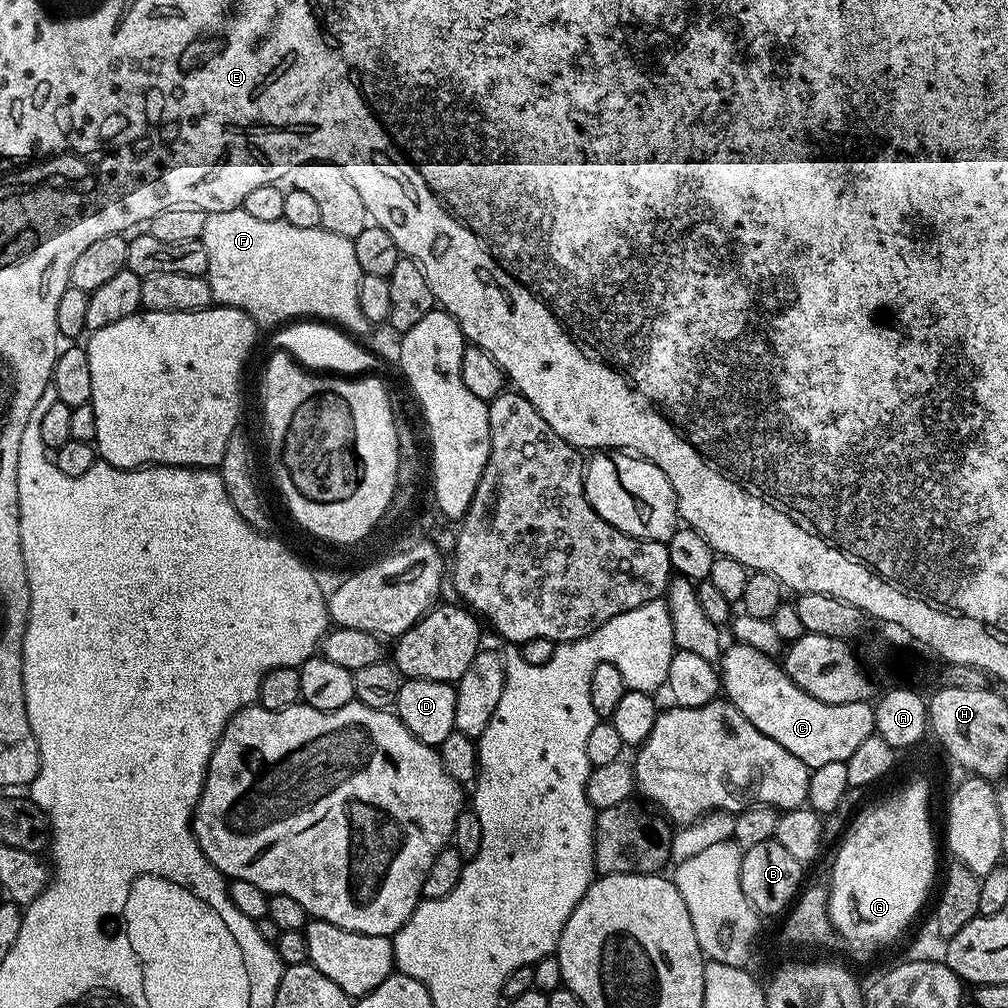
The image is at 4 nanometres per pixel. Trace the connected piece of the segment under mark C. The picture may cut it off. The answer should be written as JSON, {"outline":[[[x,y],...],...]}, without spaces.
{"outline":[[[732,642],[729,645],[718,661],[722,692],[728,703],[758,726],[762,734],[786,746],[809,770],[826,766],[826,762],[848,760],[866,738],[874,735],[876,710],[871,703],[862,700],[849,704],[818,702],[818,698],[802,691],[773,657],[745,644]]]}

